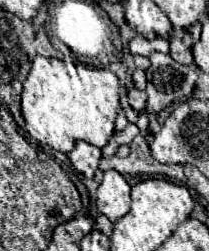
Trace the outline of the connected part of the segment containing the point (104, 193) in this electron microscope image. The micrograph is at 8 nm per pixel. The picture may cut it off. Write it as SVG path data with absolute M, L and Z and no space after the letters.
M105 171L105 177L97 189L97 209L115 223L129 211L129 191L131 187L121 173Z

